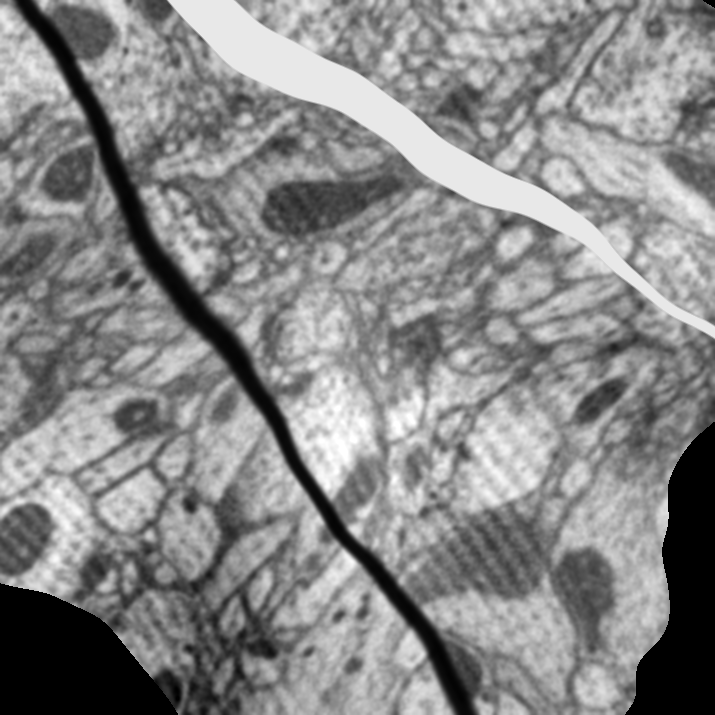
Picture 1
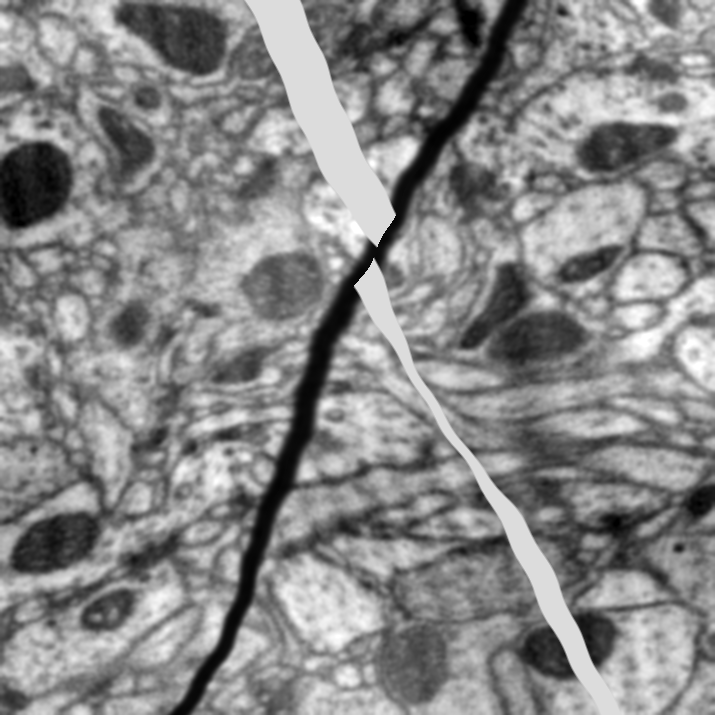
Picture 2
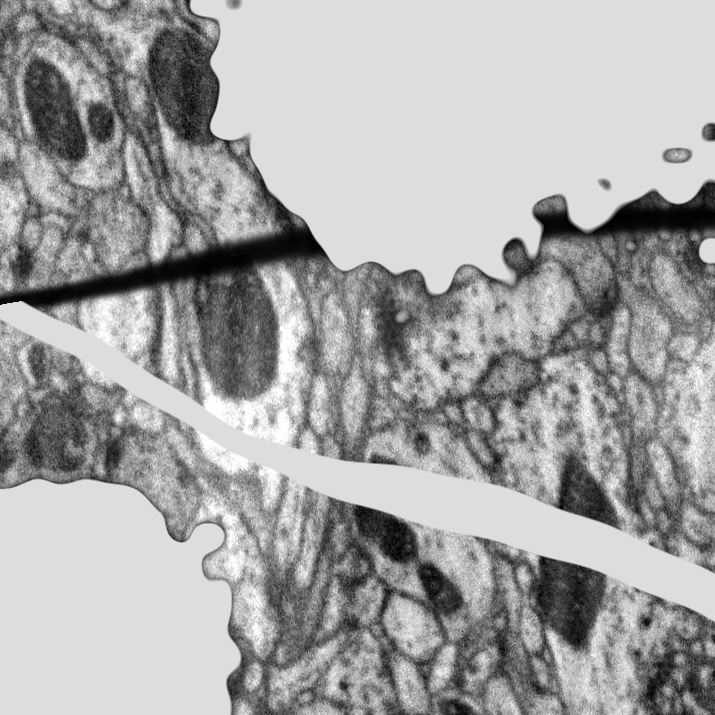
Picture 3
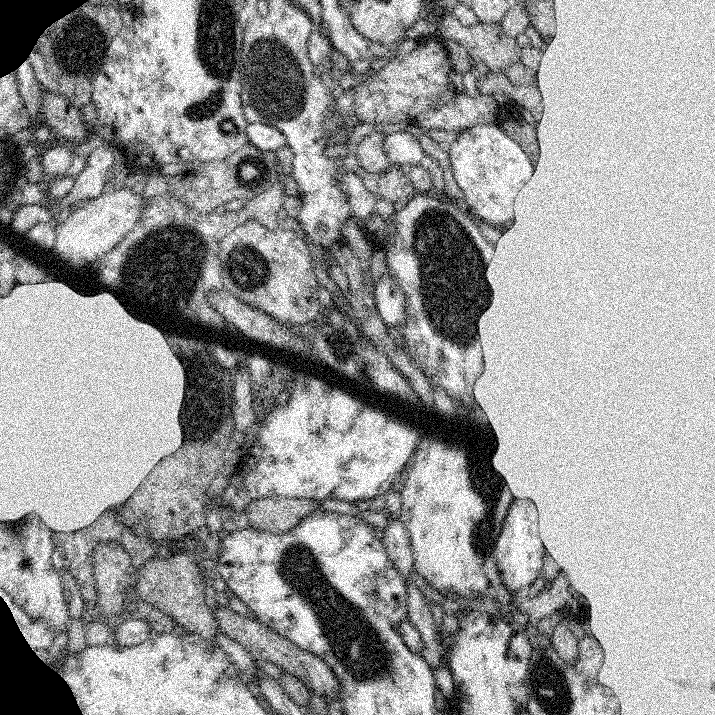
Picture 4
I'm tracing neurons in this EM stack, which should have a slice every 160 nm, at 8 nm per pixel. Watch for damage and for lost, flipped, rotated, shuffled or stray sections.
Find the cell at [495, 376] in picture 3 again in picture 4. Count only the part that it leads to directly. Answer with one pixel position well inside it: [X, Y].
[276, 514]

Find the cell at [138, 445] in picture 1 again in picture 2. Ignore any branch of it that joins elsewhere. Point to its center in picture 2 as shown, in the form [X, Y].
[674, 235]

